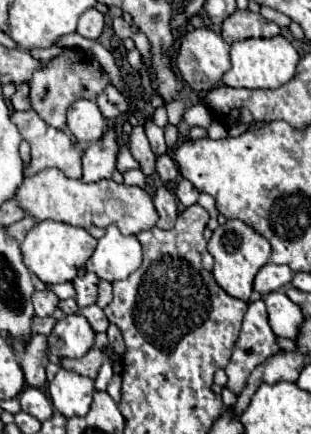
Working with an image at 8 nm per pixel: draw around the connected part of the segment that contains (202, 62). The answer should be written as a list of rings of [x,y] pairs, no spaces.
[[[195,29],[185,35],[175,59],[175,69],[195,91],[209,91],[221,85],[221,77],[231,67],[231,45],[211,29]]]

